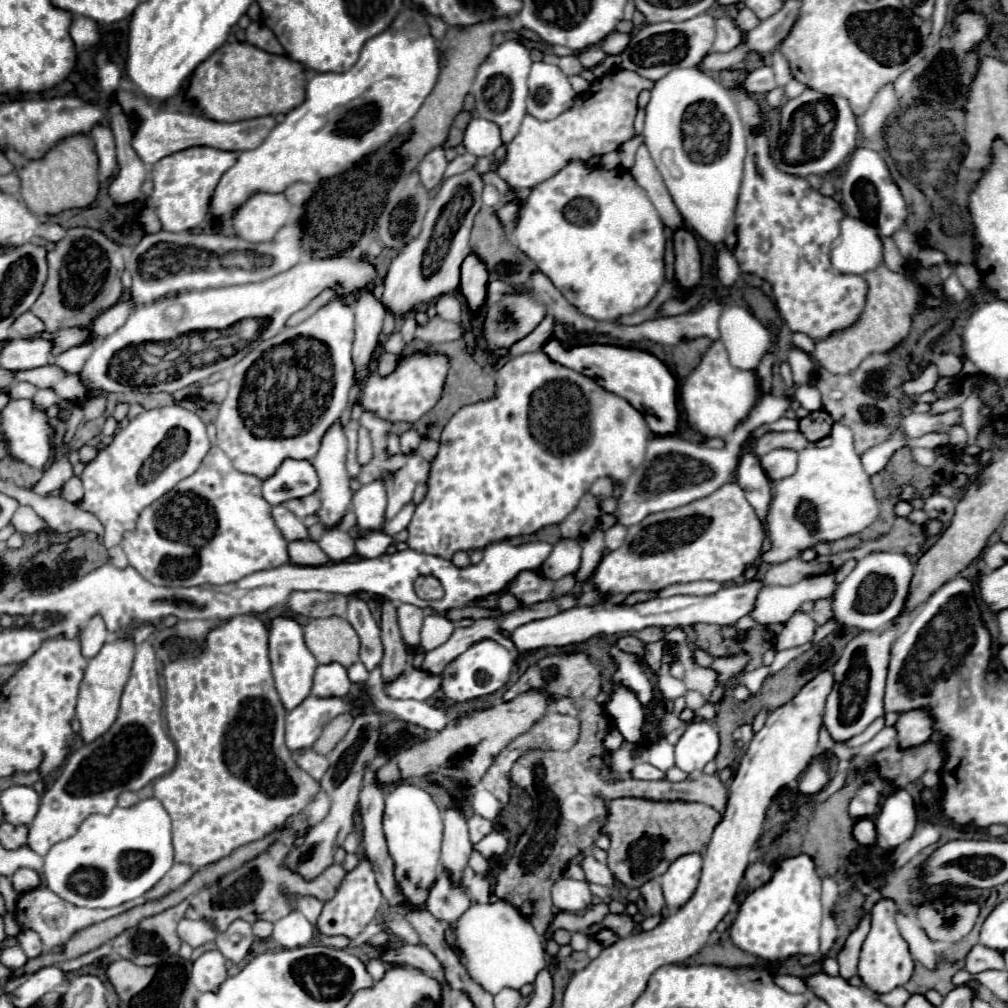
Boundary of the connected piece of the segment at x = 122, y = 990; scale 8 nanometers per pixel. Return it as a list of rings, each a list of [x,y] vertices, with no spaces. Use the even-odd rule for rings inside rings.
[[[122,958],[110,962],[106,968],[106,976],[122,1002],[130,1002],[132,996],[142,992],[154,978],[154,972],[154,968],[142,968]]]

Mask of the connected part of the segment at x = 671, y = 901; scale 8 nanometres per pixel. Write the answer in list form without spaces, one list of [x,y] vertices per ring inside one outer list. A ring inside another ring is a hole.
[[[686,854],[686,856],[680,856],[676,862],[672,862],[668,872],[658,878],[664,892],[666,908],[676,910],[690,900],[690,896],[694,894],[694,888],[698,886],[700,870],[702,870],[700,854]]]

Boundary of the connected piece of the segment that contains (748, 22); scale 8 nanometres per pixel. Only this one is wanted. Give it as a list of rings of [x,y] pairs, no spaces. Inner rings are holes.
[[[742,8],[734,22],[742,32],[750,32],[752,28],[756,28],[760,24],[760,20],[754,16],[754,12],[750,12],[750,8]]]

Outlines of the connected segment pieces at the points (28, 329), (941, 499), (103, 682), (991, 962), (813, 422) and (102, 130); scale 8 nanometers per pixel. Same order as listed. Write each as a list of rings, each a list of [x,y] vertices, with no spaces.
[[[24,312],[22,316],[18,316],[18,320],[14,320],[14,324],[10,326],[10,334],[14,338],[24,338],[24,336],[32,336],[44,330],[44,324],[40,318],[36,318],[32,312]]]
[[[932,494],[924,500],[924,512],[928,514],[928,518],[942,520],[944,524],[948,524],[952,520],[954,506],[956,506],[956,500],[946,498],[942,494]]]
[[[116,638],[112,642],[106,642],[98,656],[94,656],[88,662],[88,668],[84,672],[84,680],[80,684],[78,704],[76,704],[76,718],[80,720],[80,736],[84,744],[94,742],[98,736],[102,736],[116,720],[120,696],[124,690],[126,680],[130,678],[130,668],[134,662],[134,644],[130,638]]]
[[[978,944],[966,956],[966,970],[970,974],[978,974],[984,970],[1004,970],[1004,952],[994,952],[994,948],[986,948]]]
[[[816,410],[816,412],[810,412],[808,416],[800,418],[798,420],[798,428],[800,432],[810,440],[810,442],[816,442],[816,440],[822,440],[824,436],[830,434],[832,430],[832,416],[826,412],[826,410]]]
[[[96,126],[90,136],[96,142],[96,152],[100,158],[100,174],[104,178],[110,178],[116,170],[116,146],[114,146],[112,130],[106,126]]]

